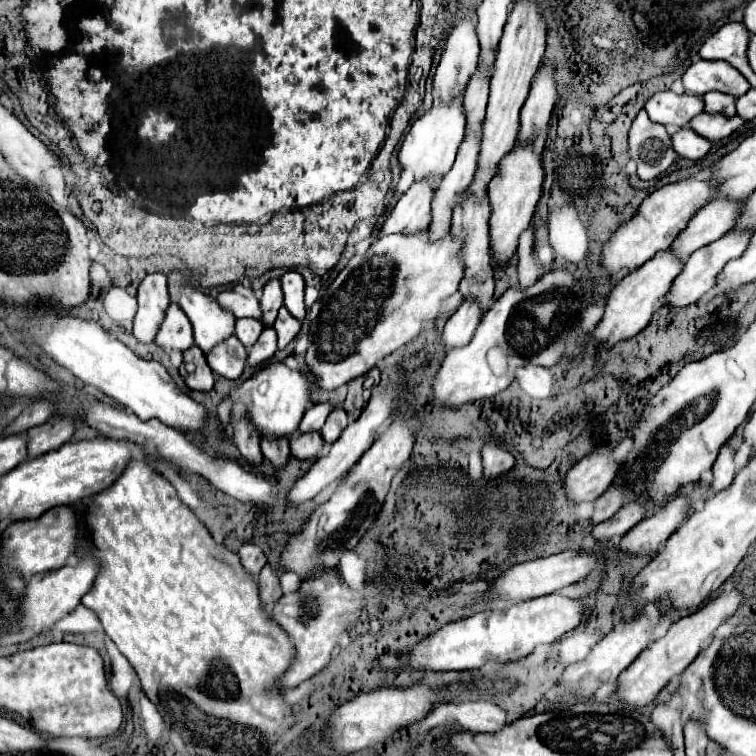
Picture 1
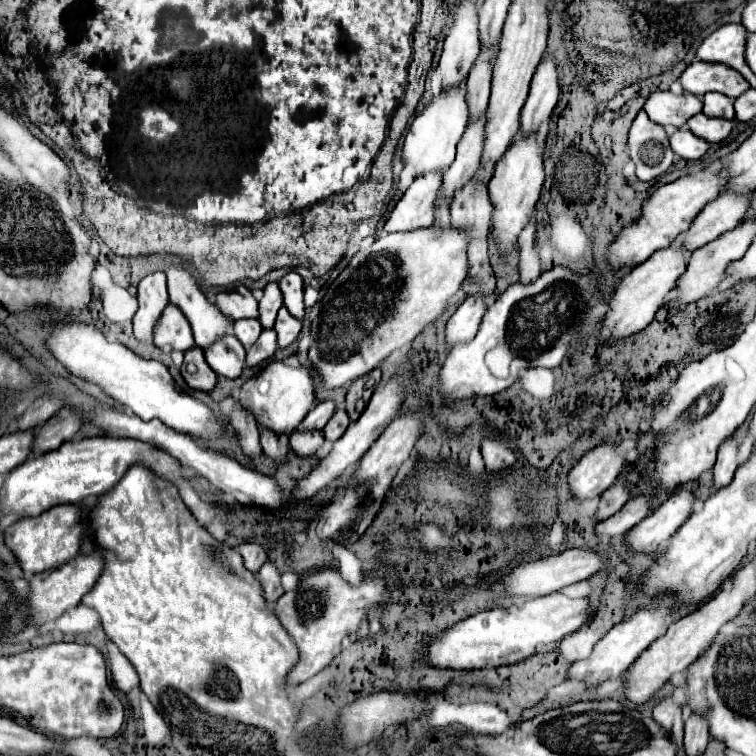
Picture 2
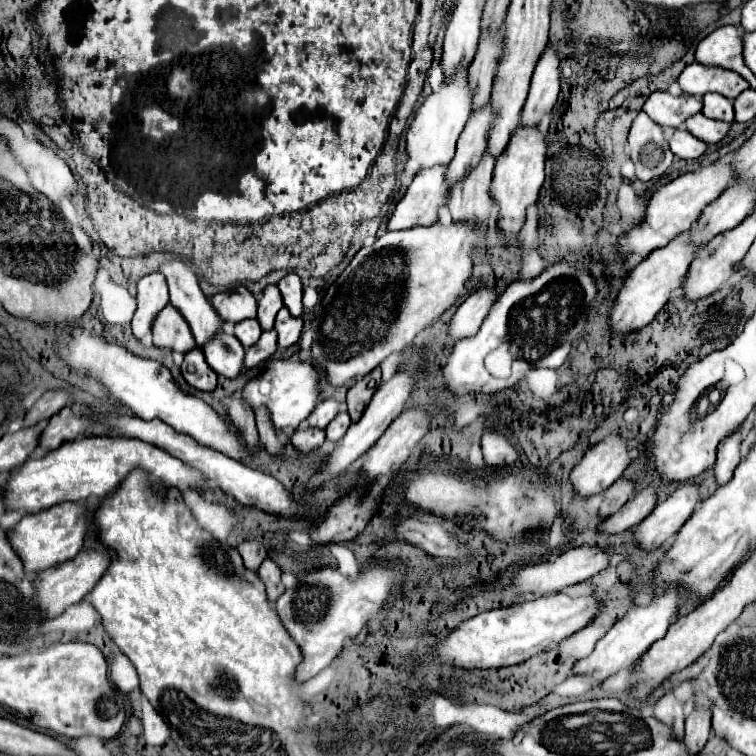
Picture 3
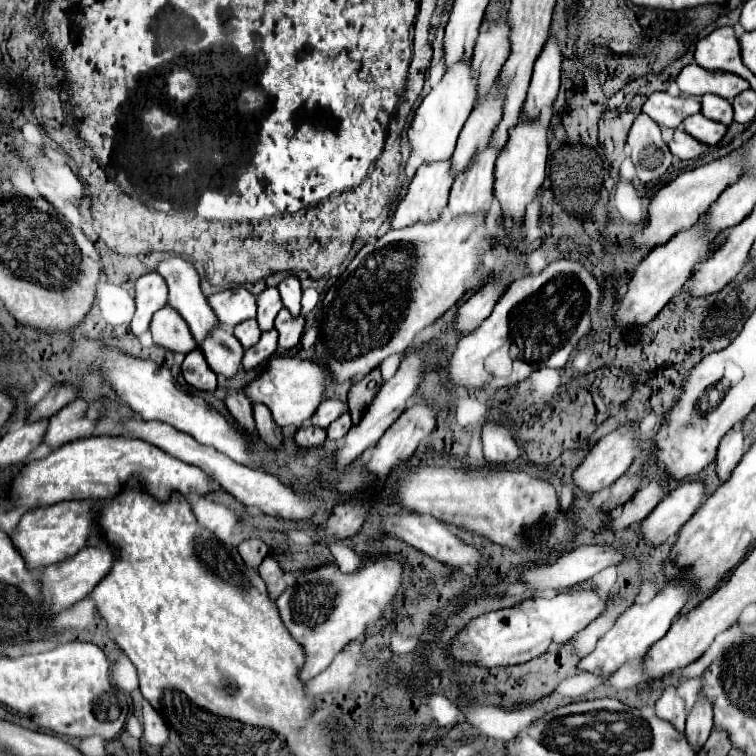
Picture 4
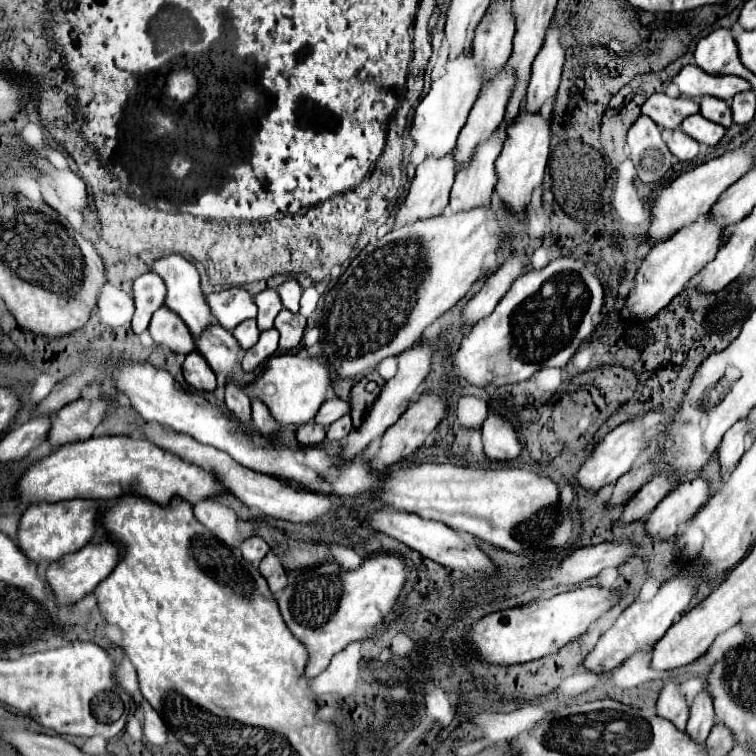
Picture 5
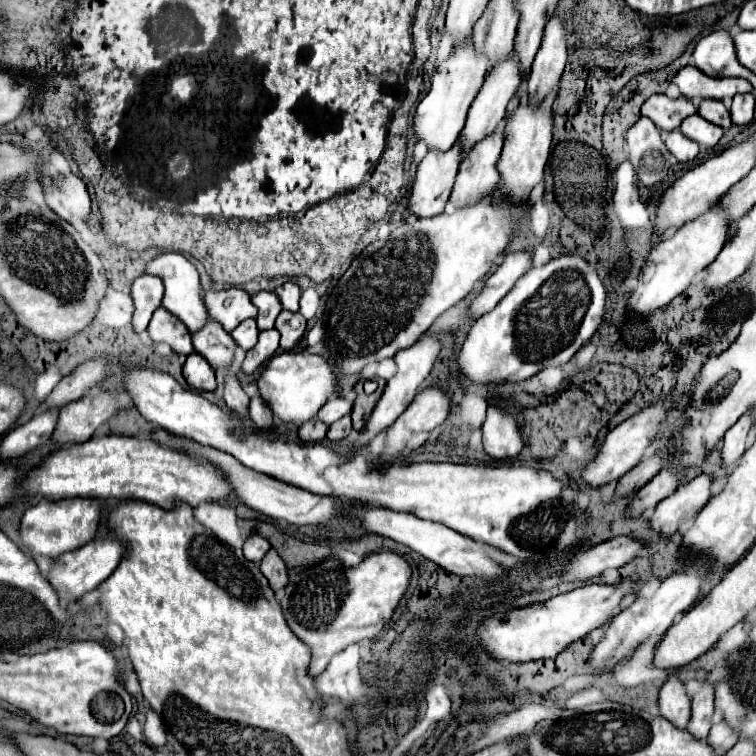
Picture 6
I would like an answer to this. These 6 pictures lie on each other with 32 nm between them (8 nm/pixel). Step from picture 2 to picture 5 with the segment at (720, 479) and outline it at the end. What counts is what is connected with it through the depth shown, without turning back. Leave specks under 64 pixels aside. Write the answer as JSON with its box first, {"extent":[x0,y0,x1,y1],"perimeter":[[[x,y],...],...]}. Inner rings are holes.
{"extent":[718,420,746,476],"perimeter":[[[746,420],[736,422],[722,438],[718,446],[718,462],[720,462],[720,472],[726,476],[742,458],[746,452],[744,448],[744,438],[746,438]]]}

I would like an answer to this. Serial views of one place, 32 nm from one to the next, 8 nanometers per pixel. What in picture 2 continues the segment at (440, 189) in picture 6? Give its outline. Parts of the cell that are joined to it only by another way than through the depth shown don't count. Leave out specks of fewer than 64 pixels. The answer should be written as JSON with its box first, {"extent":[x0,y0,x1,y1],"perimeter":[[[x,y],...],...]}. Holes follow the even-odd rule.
{"extent":[384,172,440,232],"perimeter":[[[428,172],[416,178],[394,206],[390,218],[384,224],[384,232],[410,232],[416,228],[430,228],[434,222],[434,204],[440,186],[440,172]]]}

